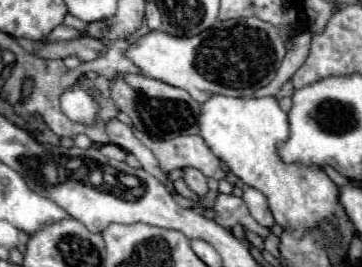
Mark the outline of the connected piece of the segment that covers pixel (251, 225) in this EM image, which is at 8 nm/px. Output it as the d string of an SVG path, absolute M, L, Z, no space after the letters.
M217 194L215 204L213 204L213 212L215 212L215 222L223 228L233 228L235 224L243 224L249 232L255 232L259 238L267 238L271 234L269 228L261 226L247 210L245 202L233 194Z

